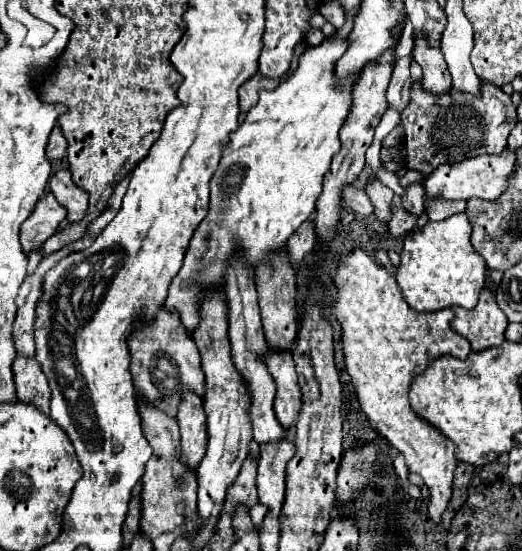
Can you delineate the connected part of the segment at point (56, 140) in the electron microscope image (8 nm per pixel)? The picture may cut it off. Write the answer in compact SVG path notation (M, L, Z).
M55 127L55 129L51 131L51 137L49 137L47 157L53 161L53 159L63 159L65 155L67 155L67 139L63 137L61 127Z

